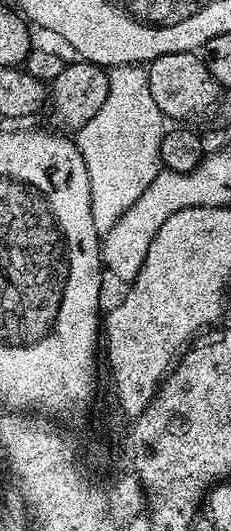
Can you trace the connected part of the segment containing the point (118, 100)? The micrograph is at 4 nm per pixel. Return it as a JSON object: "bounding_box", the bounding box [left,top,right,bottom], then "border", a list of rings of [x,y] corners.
{"bounding_box":[75,65,166,234],"border":[[[122,65],[109,71],[105,101],[80,129],[75,144],[88,168],[93,225],[100,234],[112,228],[162,170],[160,142],[166,118],[152,99],[146,71],[137,65]]]}

